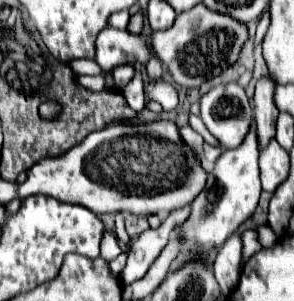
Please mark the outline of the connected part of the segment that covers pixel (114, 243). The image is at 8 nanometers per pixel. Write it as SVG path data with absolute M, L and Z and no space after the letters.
M106 232L104 234L104 238L102 238L102 258L104 260L114 260L118 254L122 254L122 250L120 250L120 246L118 246L118 240L116 240L116 236L114 234L110 234L110 232Z

